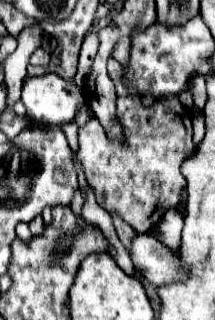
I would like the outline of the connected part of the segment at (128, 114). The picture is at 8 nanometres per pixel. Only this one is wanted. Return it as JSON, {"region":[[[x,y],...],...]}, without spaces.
{"region":[[[114,58],[108,60],[107,74],[115,82],[115,88],[117,88],[117,114],[119,114],[119,122],[123,122],[125,140],[111,142],[103,126],[95,118],[91,118],[83,128],[79,128],[77,160],[83,168],[87,184],[95,192],[97,204],[103,206],[107,212],[117,212],[137,234],[149,234],[155,228],[155,218],[161,218],[167,210],[181,208],[183,190],[185,190],[185,178],[181,174],[181,164],[195,152],[191,114],[175,98],[155,102],[153,106],[143,106],[137,96],[129,96],[123,86],[121,64]]]}

